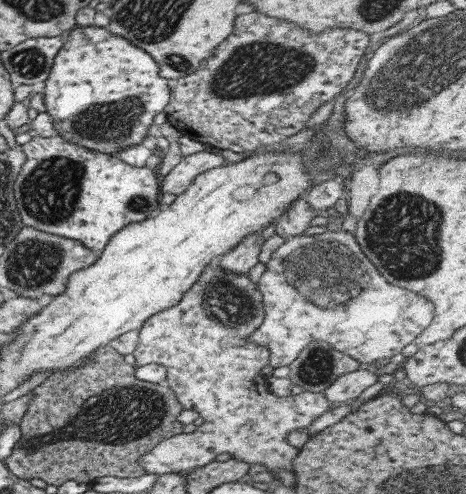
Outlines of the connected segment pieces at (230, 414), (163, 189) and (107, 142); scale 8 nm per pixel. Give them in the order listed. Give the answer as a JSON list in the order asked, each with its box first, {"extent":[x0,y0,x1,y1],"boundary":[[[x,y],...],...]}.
[{"extent":[132,261,331,476],"boundary":[[[216,261],[210,265],[205,266],[197,277],[197,280],[186,290],[186,293],[182,296],[182,299],[171,308],[163,310],[157,314],[148,318],[146,322],[140,327],[137,337],[137,346],[134,348],[132,355],[135,359],[135,366],[143,366],[146,364],[158,364],[163,366],[166,370],[166,378],[164,384],[168,386],[172,393],[176,396],[177,402],[182,406],[183,409],[194,410],[198,416],[203,419],[203,423],[197,426],[191,433],[175,434],[175,436],[169,436],[169,438],[163,438],[161,442],[157,443],[149,452],[145,453],[139,460],[138,465],[143,473],[156,474],[159,476],[162,473],[175,473],[186,472],[189,473],[197,466],[204,466],[205,464],[213,463],[217,454],[229,453],[235,460],[240,460],[249,464],[263,464],[269,472],[272,474],[274,468],[285,468],[288,472],[292,471],[292,460],[298,453],[298,448],[295,446],[289,446],[285,442],[285,435],[289,432],[302,432],[307,426],[313,422],[318,416],[321,416],[323,412],[331,410],[331,403],[329,402],[322,393],[318,392],[305,392],[302,391],[299,394],[289,394],[287,396],[273,396],[271,392],[268,392],[267,379],[263,376],[259,370],[263,366],[267,366],[268,360],[270,359],[269,351],[261,345],[256,345],[246,338],[251,335],[253,330],[257,329],[261,325],[261,321],[264,317],[263,310],[263,299],[262,294],[257,290],[256,284],[253,283],[246,274],[237,274],[234,272],[227,272],[223,269],[217,268]]]},{"extent":[159,151,226,196],"boundary":[[[206,151],[182,155],[180,161],[165,176],[159,178],[159,191],[161,194],[168,193],[177,196],[192,184],[198,174],[226,163],[221,155]]]},{"extent":[41,25,170,155],"boundary":[[[93,25],[68,31],[59,47],[41,89],[45,111],[52,118],[52,126],[67,142],[103,154],[115,155],[123,147],[136,145],[145,137],[153,116],[164,110],[170,101],[167,79],[159,78],[157,64],[149,54],[131,46],[125,38]]]}]

